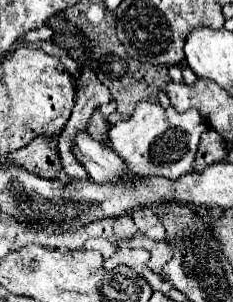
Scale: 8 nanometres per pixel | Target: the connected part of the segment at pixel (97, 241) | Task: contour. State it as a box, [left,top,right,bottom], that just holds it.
[85,238,119,258]

